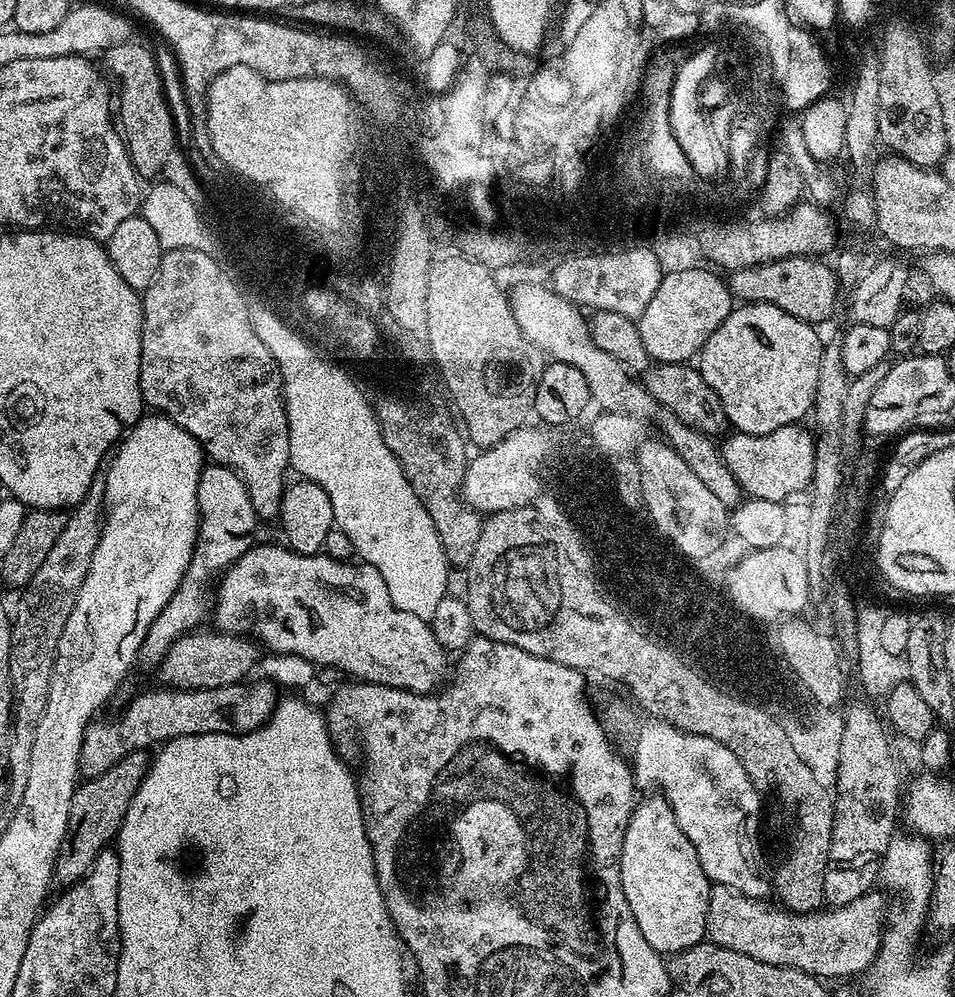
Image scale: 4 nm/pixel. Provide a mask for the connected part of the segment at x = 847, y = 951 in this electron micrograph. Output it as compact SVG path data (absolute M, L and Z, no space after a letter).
M712 884L710 890L710 906L708 907L708 930L706 933L707 939L713 944L722 946L726 950L738 950L738 954L746 954L750 958L758 958L758 962L766 962L770 966L786 966L787 968L797 968L803 972L808 972L810 975L817 978L825 978L824 976L856 976L867 973L877 956L880 955L880 944L884 941L884 929L886 927L886 916L884 920L884 896L885 893L880 890L867 892L862 898L854 898L854 902L850 902L846 906L838 906L837 908L829 907L827 910L817 910L807 912L804 915L795 915L783 907L777 906L775 903L764 904L763 899L747 896L742 894L742 890L734 890L734 886L726 886L725 884Z

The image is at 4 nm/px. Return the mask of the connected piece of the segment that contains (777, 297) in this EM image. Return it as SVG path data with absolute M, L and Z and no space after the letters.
M790 256L781 260L771 260L765 264L755 264L749 268L737 268L727 277L728 288L737 301L750 304L773 304L786 314L794 314L802 322L820 326L836 312L842 289L835 267L823 264L820 258Z

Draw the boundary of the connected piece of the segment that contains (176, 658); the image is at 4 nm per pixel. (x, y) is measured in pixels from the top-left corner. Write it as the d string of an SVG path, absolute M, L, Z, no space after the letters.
M195 630L180 636L166 650L158 667L161 685L170 688L217 688L239 684L247 677L244 675L255 666L260 656L257 641L244 634L202 631Z

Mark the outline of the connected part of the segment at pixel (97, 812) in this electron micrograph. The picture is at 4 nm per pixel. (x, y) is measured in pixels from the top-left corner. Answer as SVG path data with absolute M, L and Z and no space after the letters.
M147 751L128 752L110 770L101 776L85 779L79 785L70 802L70 822L66 822L66 838L60 847L56 859L54 880L57 885L76 884L94 866L98 854L102 854L120 835L120 827L128 809L128 803L134 798L138 786L148 772L150 756Z

